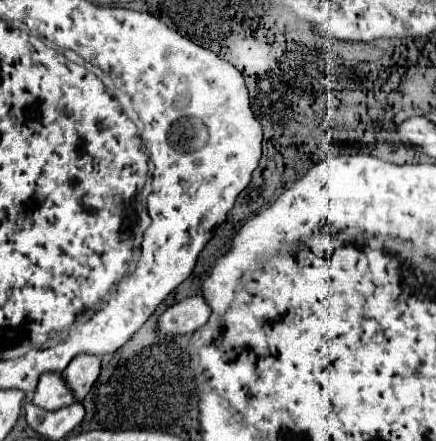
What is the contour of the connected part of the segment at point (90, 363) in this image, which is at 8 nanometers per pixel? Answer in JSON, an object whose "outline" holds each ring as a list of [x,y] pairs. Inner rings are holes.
{"outline":[[[87,354],[75,358],[75,362],[71,362],[67,370],[63,370],[63,380],[77,398],[77,402],[83,402],[97,376],[99,376],[99,358],[87,358]]]}

